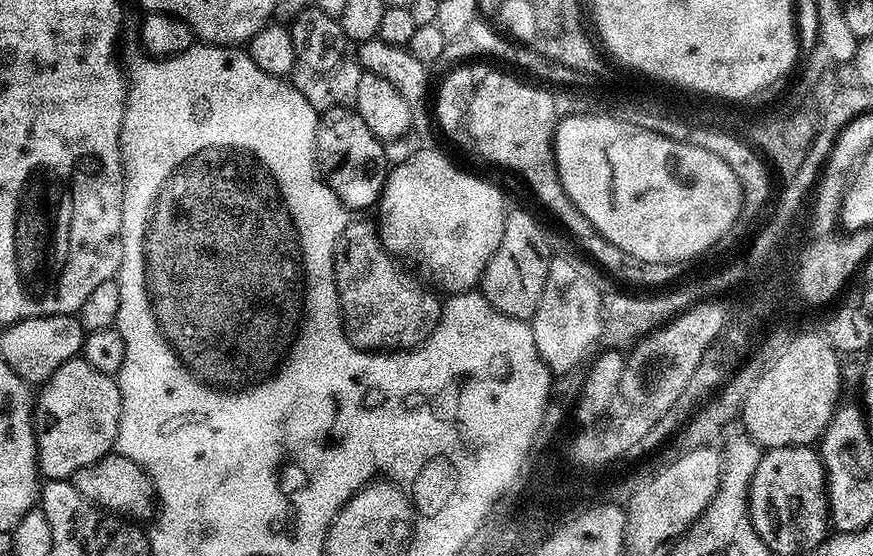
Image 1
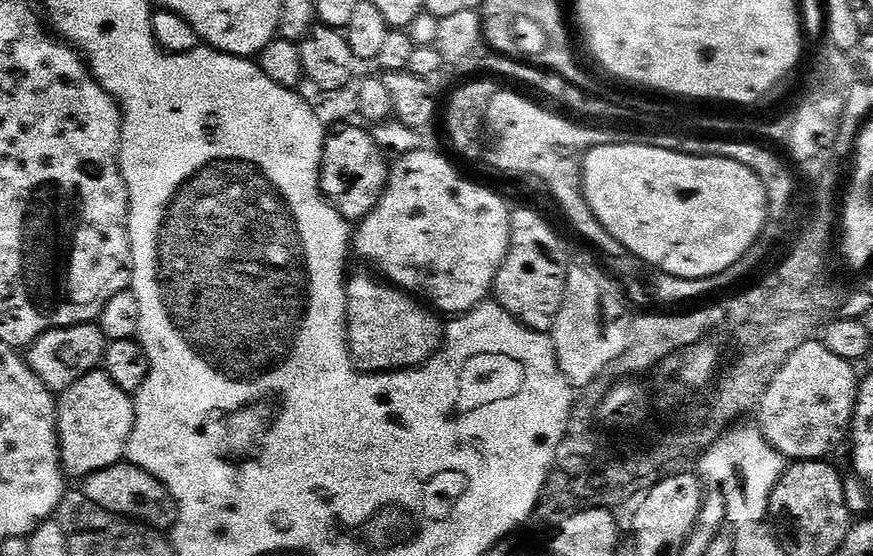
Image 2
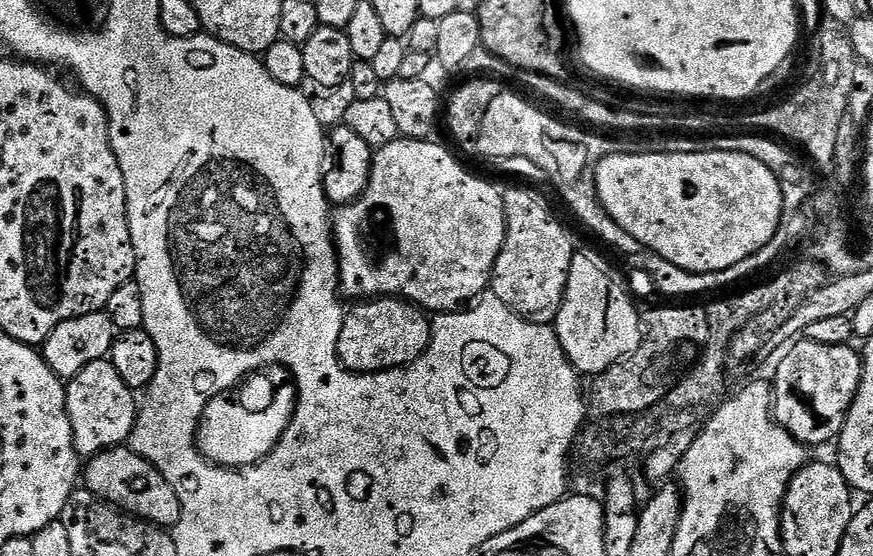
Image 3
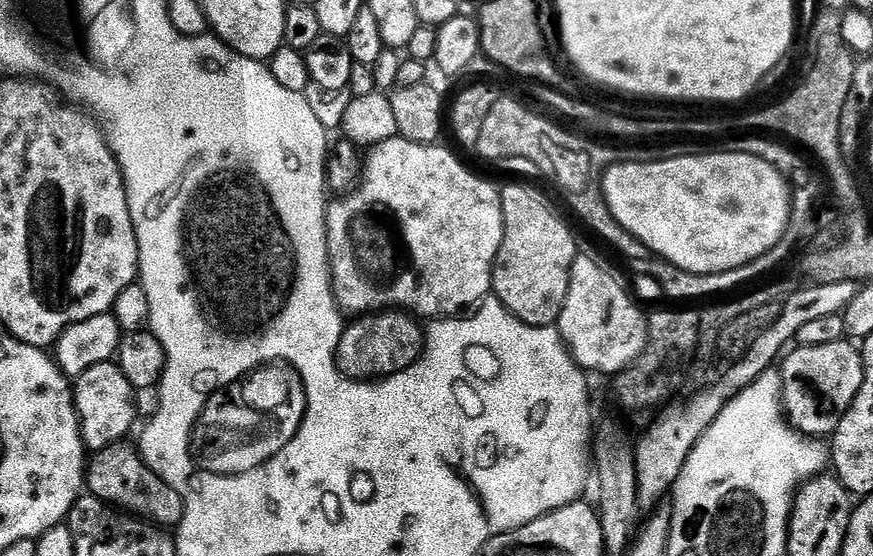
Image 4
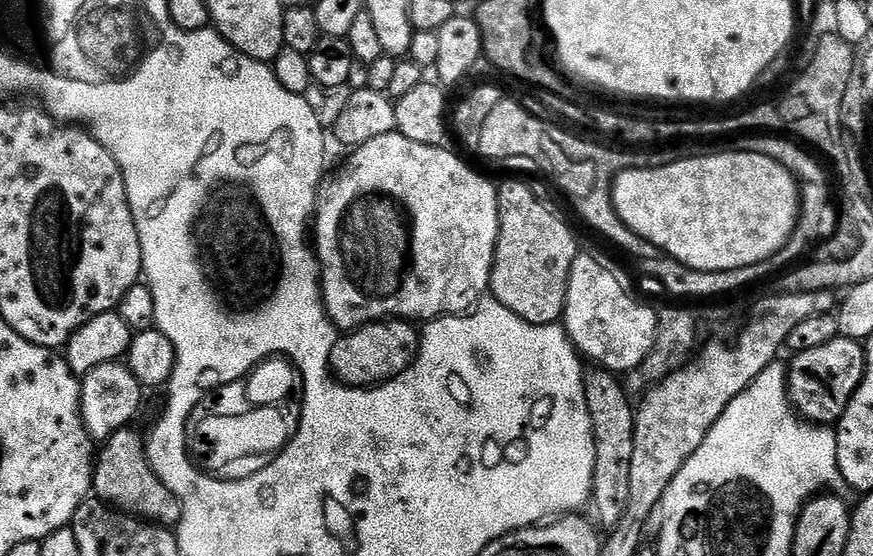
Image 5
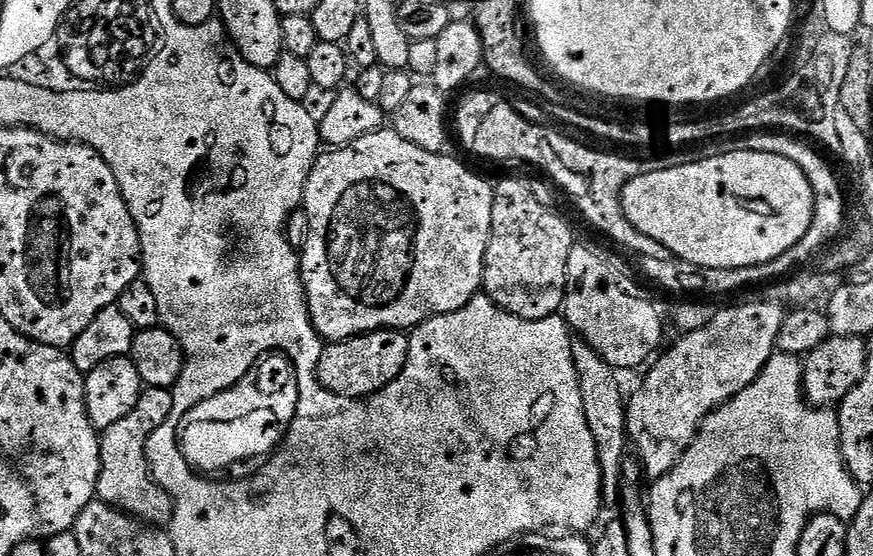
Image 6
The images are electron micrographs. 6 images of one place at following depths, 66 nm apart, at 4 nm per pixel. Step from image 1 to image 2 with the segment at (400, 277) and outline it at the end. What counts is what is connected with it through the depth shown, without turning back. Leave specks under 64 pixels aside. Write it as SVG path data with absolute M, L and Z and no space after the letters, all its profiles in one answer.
M368 276L347 277L347 351L353 361L364 366L375 366L380 370L398 370L423 364L442 343L441 317L403 288L376 280L371 280Z

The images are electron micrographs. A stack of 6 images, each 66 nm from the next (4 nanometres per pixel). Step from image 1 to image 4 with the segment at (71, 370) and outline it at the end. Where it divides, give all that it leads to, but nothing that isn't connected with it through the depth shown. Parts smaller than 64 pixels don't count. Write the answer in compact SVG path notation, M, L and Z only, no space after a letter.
M116 362L90 366L90 370L78 377L74 384L76 415L80 417L80 433L84 435L85 445L89 449L108 448L127 437L124 435L136 420L136 396L137 389L132 387Z

